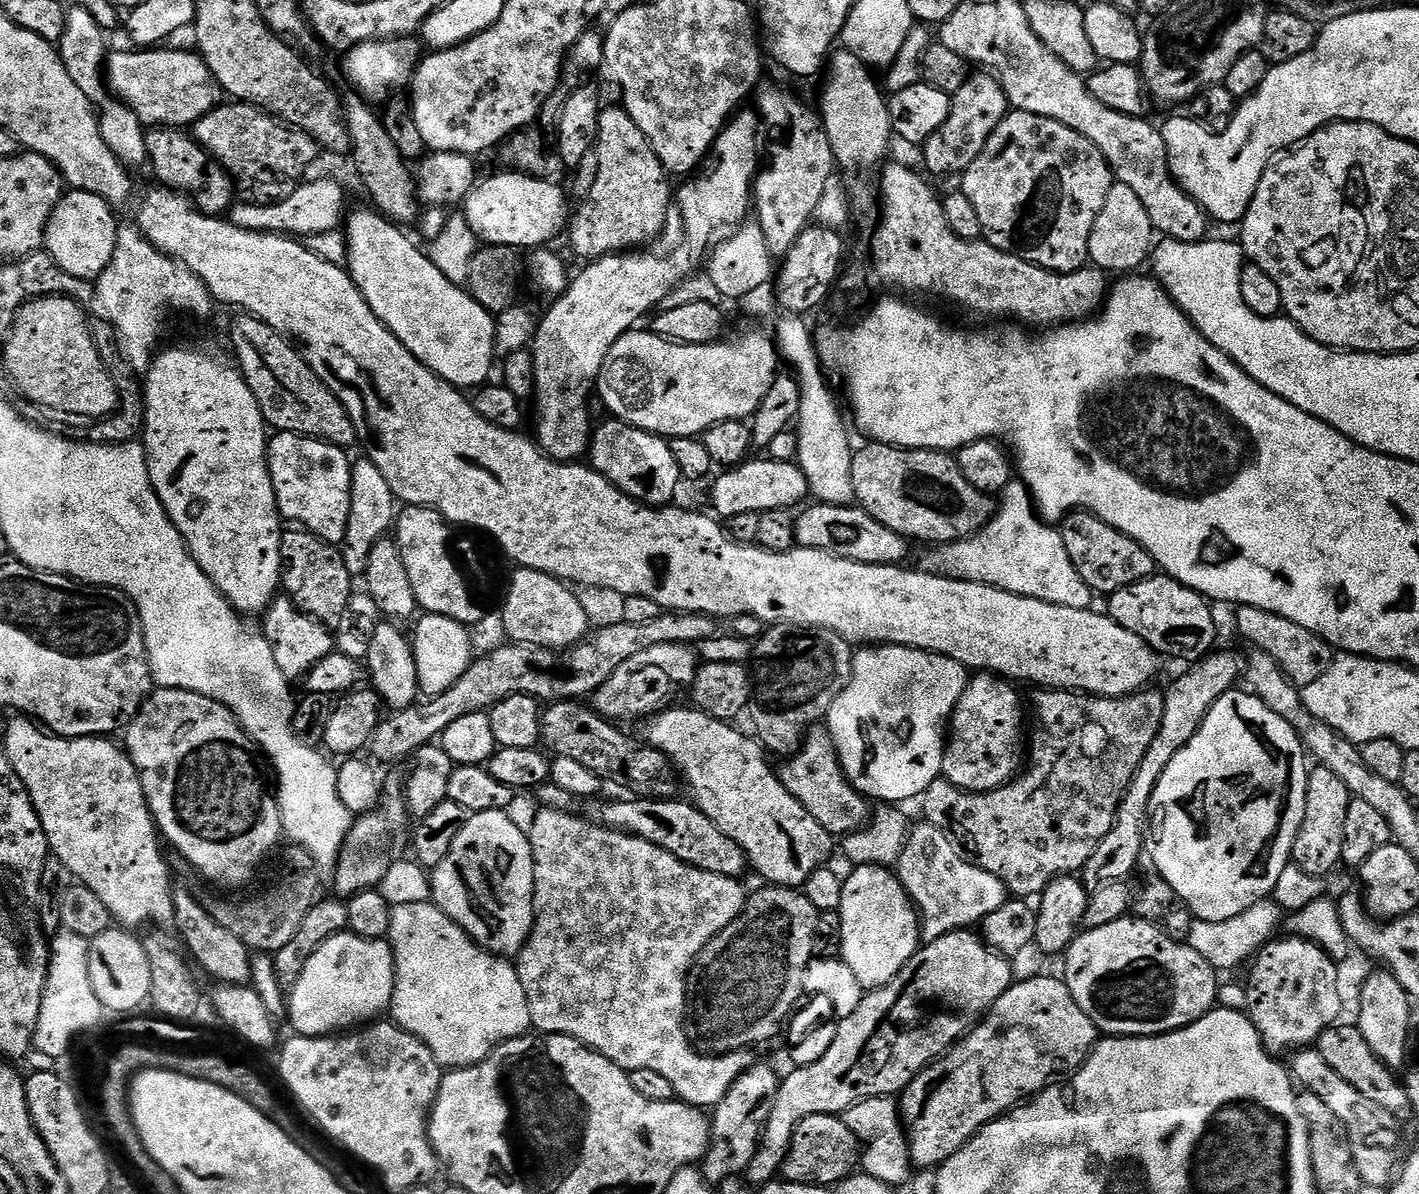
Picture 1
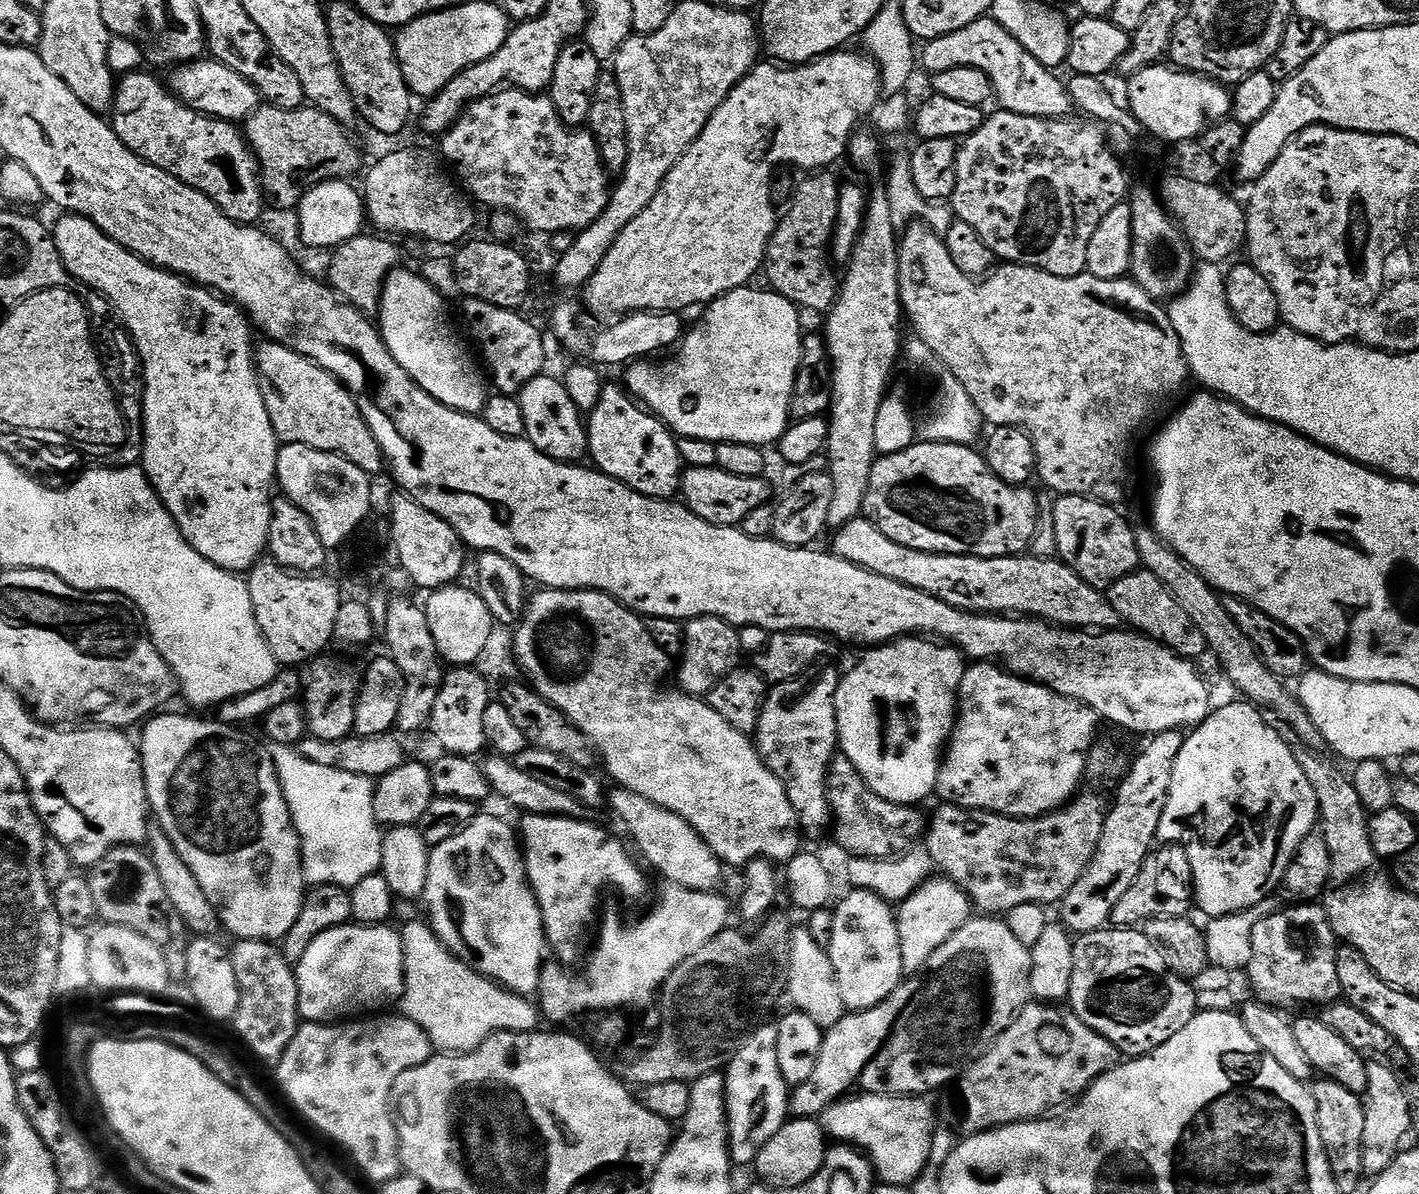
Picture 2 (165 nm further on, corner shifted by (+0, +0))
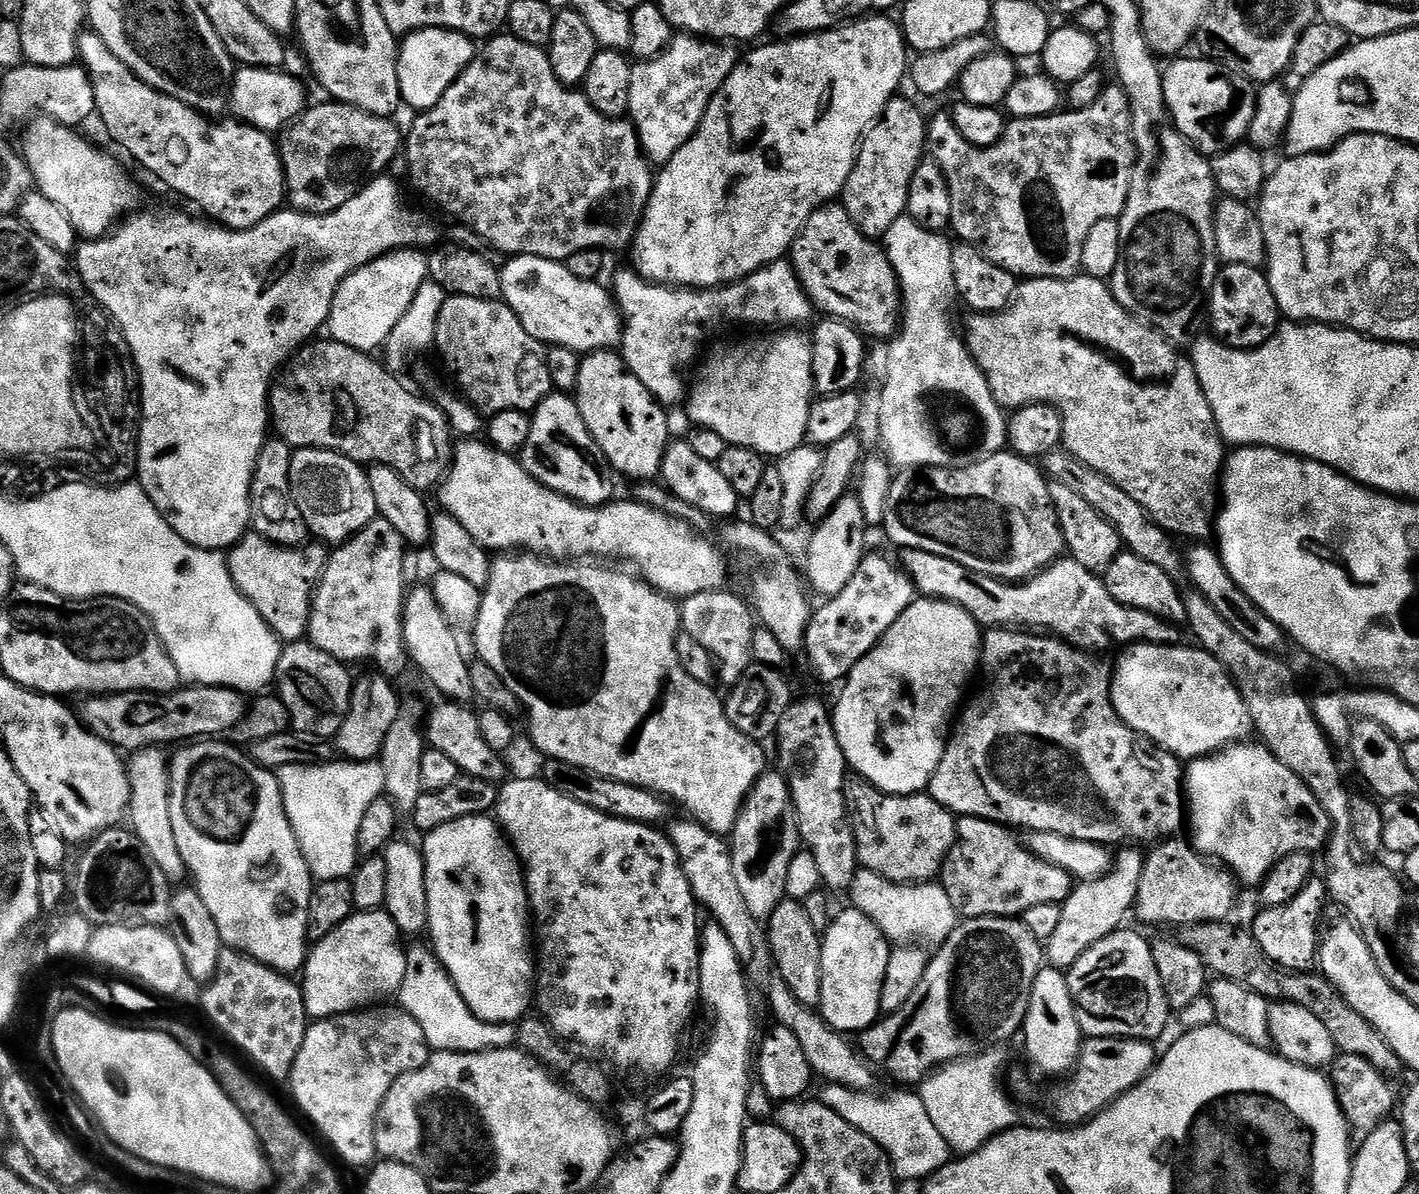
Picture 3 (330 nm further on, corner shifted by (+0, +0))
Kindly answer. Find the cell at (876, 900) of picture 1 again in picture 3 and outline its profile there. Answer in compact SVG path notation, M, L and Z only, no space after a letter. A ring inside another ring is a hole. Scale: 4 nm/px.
M851 906L845 908L845 912L831 917L820 941L822 990L818 1011L833 1032L859 1034L881 1019L880 999L890 944L866 914Z

